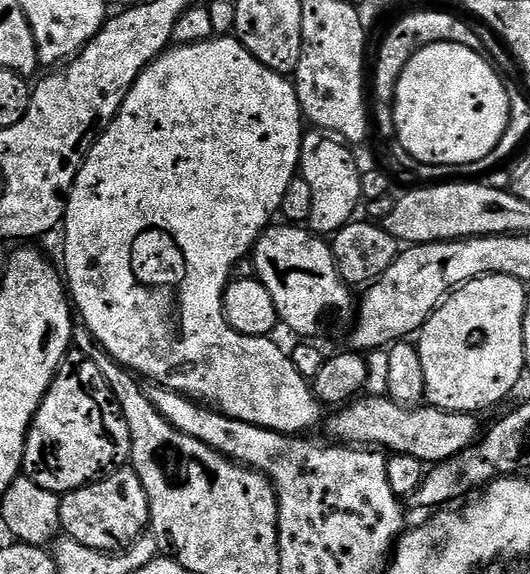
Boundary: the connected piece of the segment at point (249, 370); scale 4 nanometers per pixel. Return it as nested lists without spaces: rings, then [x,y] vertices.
[[[213,35],[212,39],[203,40],[197,44],[181,44],[169,47],[168,51],[163,52],[150,67],[145,68],[144,73],[134,82],[130,94],[126,94],[126,102],[122,102],[122,106],[112,120],[112,124],[97,138],[95,146],[84,160],[84,165],[78,170],[78,178],[74,182],[74,186],[68,192],[68,205],[66,206],[66,214],[64,215],[64,223],[62,225],[62,233],[64,232],[64,264],[62,263],[62,272],[66,277],[66,287],[70,293],[70,300],[74,305],[75,311],[78,313],[79,319],[90,330],[90,334],[94,334],[94,338],[100,343],[101,348],[106,349],[122,367],[127,368],[129,372],[137,377],[145,378],[144,376],[149,376],[152,382],[155,382],[159,387],[167,388],[170,392],[181,392],[183,396],[187,396],[197,402],[203,402],[208,406],[215,406],[224,415],[235,420],[250,422],[254,426],[272,428],[275,432],[287,432],[289,434],[304,434],[307,433],[307,428],[314,427],[320,420],[322,405],[317,400],[315,392],[312,391],[311,383],[305,380],[302,374],[298,374],[291,355],[287,351],[283,352],[275,344],[275,339],[266,336],[243,336],[238,334],[238,330],[234,330],[228,325],[224,317],[224,291],[228,289],[228,285],[233,279],[237,264],[255,249],[256,242],[260,239],[261,234],[273,223],[272,215],[275,217],[280,211],[282,197],[286,195],[286,186],[290,186],[292,179],[298,175],[300,167],[300,142],[302,139],[302,127],[300,128],[300,124],[302,125],[302,113],[300,111],[300,103],[296,98],[295,83],[292,83],[289,77],[279,76],[274,70],[262,66],[262,62],[258,62],[258,58],[254,58],[254,54],[250,54],[250,50],[246,50],[246,46],[242,46],[242,42],[237,40],[235,35]]]

